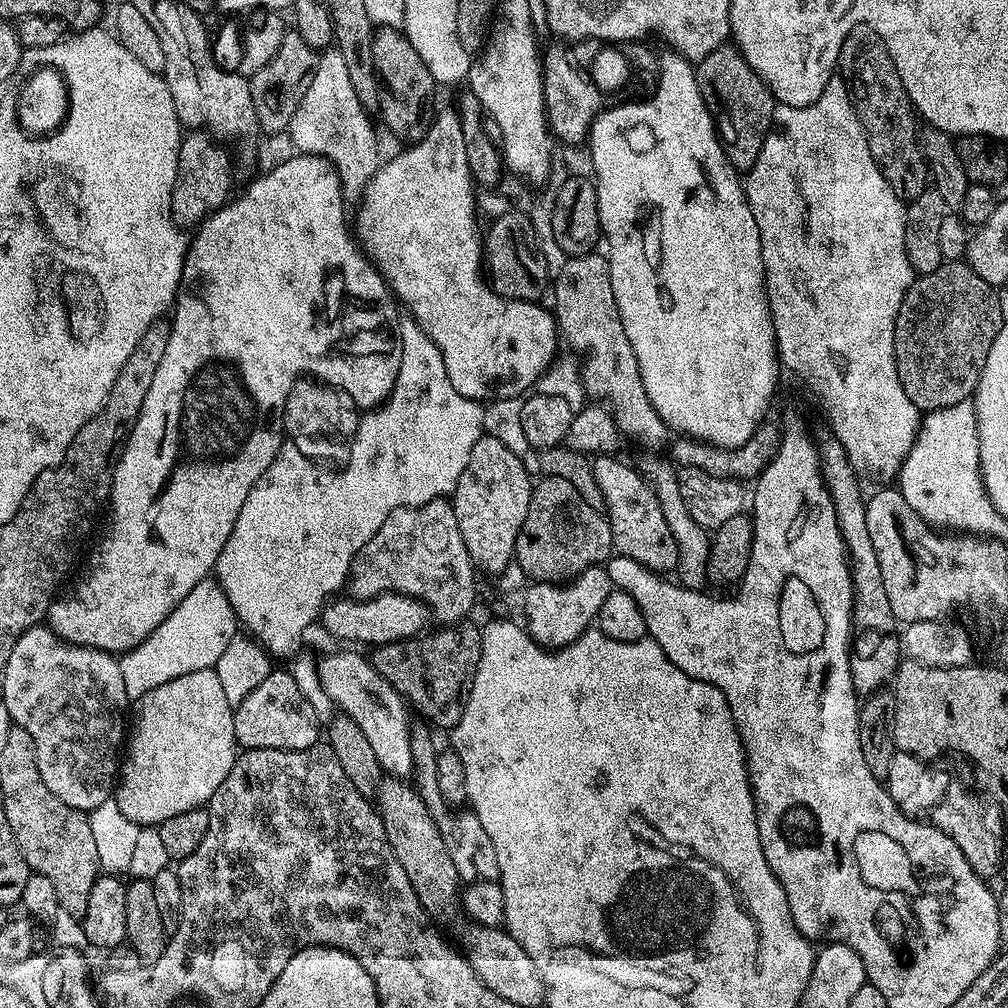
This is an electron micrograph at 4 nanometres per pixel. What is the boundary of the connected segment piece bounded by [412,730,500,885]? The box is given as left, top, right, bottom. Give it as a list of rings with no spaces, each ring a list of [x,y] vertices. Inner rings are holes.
[[[419,730],[413,731],[412,753],[415,787],[420,797],[426,802],[438,826],[438,834],[442,834],[442,842],[446,842],[446,850],[450,853],[450,858],[454,862],[454,870],[458,870],[461,881],[465,885],[499,881],[498,854],[494,850],[494,842],[490,842],[490,834],[486,834],[486,829],[482,827],[482,822],[478,822],[475,812],[471,810],[457,810],[450,807],[442,798],[442,790],[438,790],[436,777],[438,748],[432,745],[432,740],[426,733],[419,732]]]

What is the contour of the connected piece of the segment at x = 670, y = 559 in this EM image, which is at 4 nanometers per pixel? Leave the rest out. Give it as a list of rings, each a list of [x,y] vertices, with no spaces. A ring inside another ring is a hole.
[[[600,454],[592,460],[594,479],[598,482],[598,490],[602,490],[606,528],[610,533],[612,547],[626,558],[634,558],[651,572],[668,574],[680,563],[676,539],[672,537],[670,526],[666,526],[666,514],[662,514],[662,506],[658,506],[658,498],[652,485],[639,471],[636,472],[628,464],[623,464],[612,454]]]

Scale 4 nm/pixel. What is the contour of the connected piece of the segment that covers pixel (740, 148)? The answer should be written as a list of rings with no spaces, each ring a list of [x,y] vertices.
[[[722,46],[695,65],[698,90],[716,122],[716,134],[724,146],[724,153],[736,171],[747,174],[758,161],[764,140],[765,125],[769,122],[771,100],[765,92],[766,82],[746,62],[735,47]]]

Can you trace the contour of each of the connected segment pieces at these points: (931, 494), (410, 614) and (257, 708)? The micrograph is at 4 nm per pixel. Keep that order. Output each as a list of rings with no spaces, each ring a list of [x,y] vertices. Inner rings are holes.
[[[963,400],[958,402],[958,406],[929,412],[921,419],[914,446],[910,446],[910,454],[906,454],[900,467],[899,480],[898,491],[902,494],[902,498],[906,498],[916,513],[937,530],[945,529],[948,526],[945,524],[953,524],[951,528],[953,533],[978,536],[978,530],[975,528],[1000,528],[1000,520],[992,520],[995,507],[988,501],[988,491],[983,486],[984,479],[980,473],[976,405],[972,400]]]
[[[383,592],[369,600],[340,599],[336,598],[325,604],[318,620],[321,625],[324,623],[324,628],[330,635],[337,636],[340,640],[349,640],[347,643],[352,646],[360,646],[356,644],[379,646],[395,640],[410,640],[421,635],[429,627],[428,605],[400,592]]]
[[[273,670],[234,708],[234,734],[241,749],[286,750],[297,752],[313,748],[321,739],[322,726],[316,708],[308,701],[300,684],[288,672]]]

